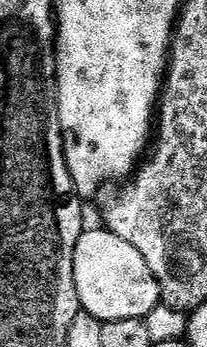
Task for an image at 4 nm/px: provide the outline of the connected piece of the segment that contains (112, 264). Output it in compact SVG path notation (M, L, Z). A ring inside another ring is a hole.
M96 226L92 232L91 229L84 230L81 234L73 258L73 274L75 275L80 309L93 314L93 318L104 322L108 320L143 320L161 303L159 283L157 278L153 278L153 270L149 270L145 258L141 258L141 253L129 242L117 238L117 234L99 226Z

